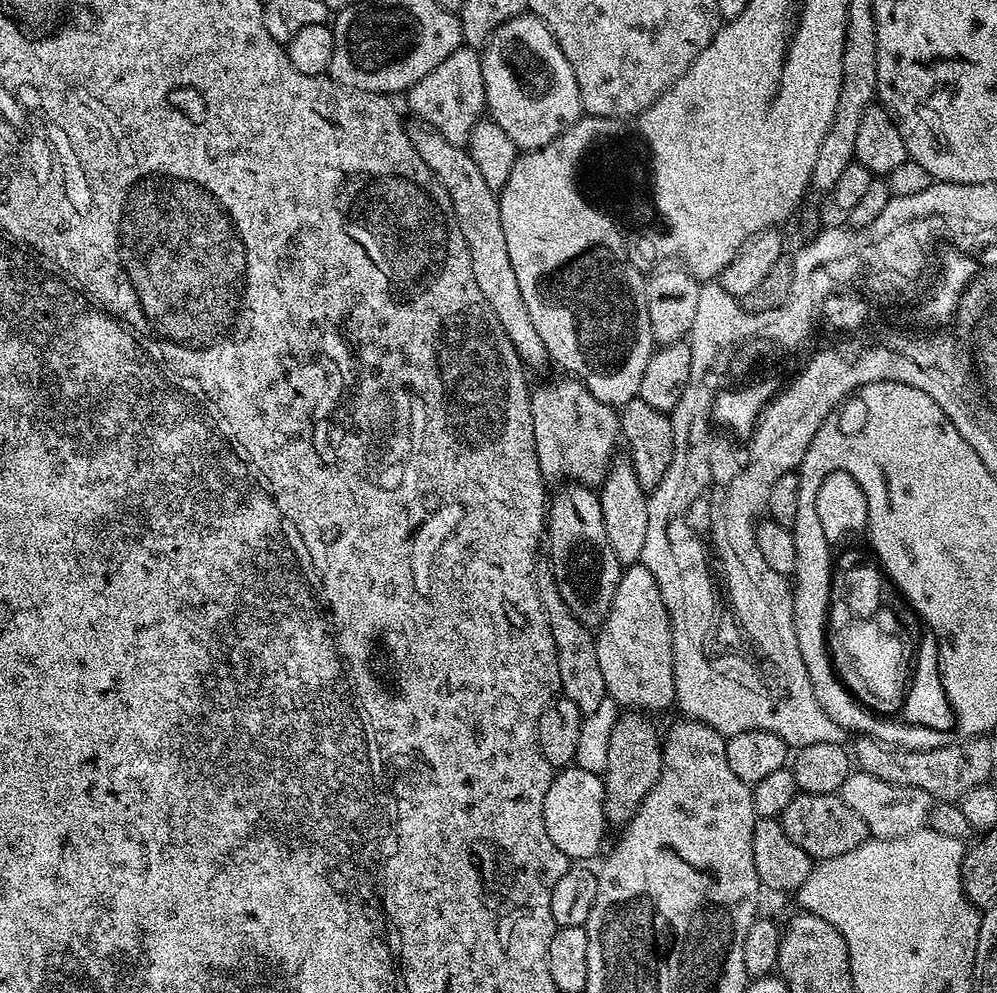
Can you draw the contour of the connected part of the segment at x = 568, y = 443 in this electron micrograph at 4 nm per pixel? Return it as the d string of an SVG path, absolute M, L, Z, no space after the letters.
M567 374L561 380L548 380L531 389L530 418L534 422L534 446L538 466L545 481L575 482L600 486L613 463L612 451L621 443L620 417L617 409L598 402L581 380Z

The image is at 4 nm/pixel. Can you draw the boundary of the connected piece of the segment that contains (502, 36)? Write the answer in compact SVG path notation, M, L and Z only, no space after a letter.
M521 14L498 26L480 52L480 61L486 86L487 115L502 126L506 134L510 134L510 142L514 142L517 149L531 150L546 146L580 119L582 109L574 70L570 70L570 62L566 62L566 54L562 54L552 32L536 16Z

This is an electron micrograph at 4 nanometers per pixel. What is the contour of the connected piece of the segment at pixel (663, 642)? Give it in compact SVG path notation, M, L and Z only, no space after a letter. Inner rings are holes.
M639 562L627 565L621 571L618 590L614 590L614 602L610 602L610 614L595 633L598 650L598 666L602 666L602 678L606 682L606 693L616 700L624 710L647 710L656 714L659 708L673 707L678 690L674 686L672 665L672 617L666 610L662 590L650 574L648 567Z

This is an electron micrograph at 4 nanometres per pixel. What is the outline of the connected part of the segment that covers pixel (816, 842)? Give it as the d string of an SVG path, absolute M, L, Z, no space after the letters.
M798 794L778 819L786 838L790 838L794 846L806 850L806 854L816 862L838 858L838 854L846 854L870 838L866 822L862 822L846 802L842 802L839 794Z

